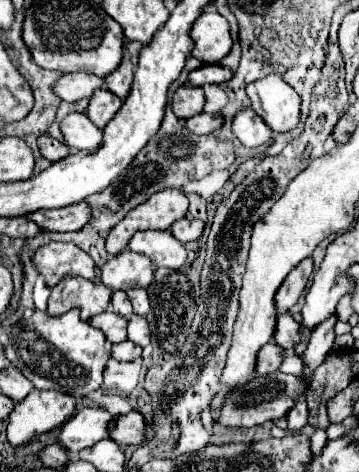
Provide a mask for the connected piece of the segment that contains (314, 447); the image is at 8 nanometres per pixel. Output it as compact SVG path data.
M315 430L315 434L311 436L311 452L315 454L315 456L319 456L321 452L323 452L323 448L327 446L327 434L325 434L325 430Z

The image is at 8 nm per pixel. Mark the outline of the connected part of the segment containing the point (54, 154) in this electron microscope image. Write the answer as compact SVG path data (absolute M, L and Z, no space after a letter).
M49 134L39 138L39 150L51 162L57 162L57 160L63 160L63 158L69 156L69 146L59 142L59 140L55 140L55 138L51 138Z

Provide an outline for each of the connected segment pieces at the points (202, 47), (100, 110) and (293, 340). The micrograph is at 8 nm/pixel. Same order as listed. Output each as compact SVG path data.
M207 10L199 16L199 24L191 30L191 38L195 40L191 54L203 64L219 64L233 48L229 24L215 10Z
M99 88L99 92L91 96L85 114L91 118L91 122L97 124L97 128L105 128L107 122L115 118L121 104L123 100L119 100L119 96L115 96L113 92L107 92L107 88Z
M289 312L279 314L277 320L277 332L275 332L275 342L287 350L293 350L295 344L299 344L301 336L299 336L301 324L293 320L293 316Z

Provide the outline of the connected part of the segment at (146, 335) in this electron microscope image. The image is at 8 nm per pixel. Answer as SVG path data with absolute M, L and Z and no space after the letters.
M133 316L127 326L127 336L131 342L139 346L149 346L151 344L151 328L143 316Z

